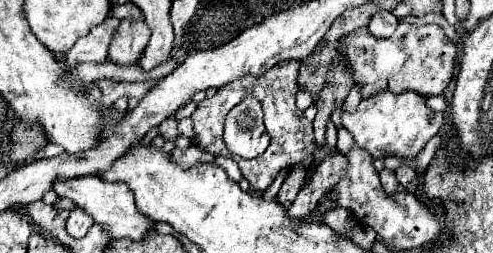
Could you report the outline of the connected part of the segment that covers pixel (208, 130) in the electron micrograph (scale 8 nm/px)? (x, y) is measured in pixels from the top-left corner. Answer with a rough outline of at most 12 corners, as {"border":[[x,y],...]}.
{"border":[[243,77],[219,87],[191,119],[199,147],[233,157],[223,143],[225,115],[251,91]]}

